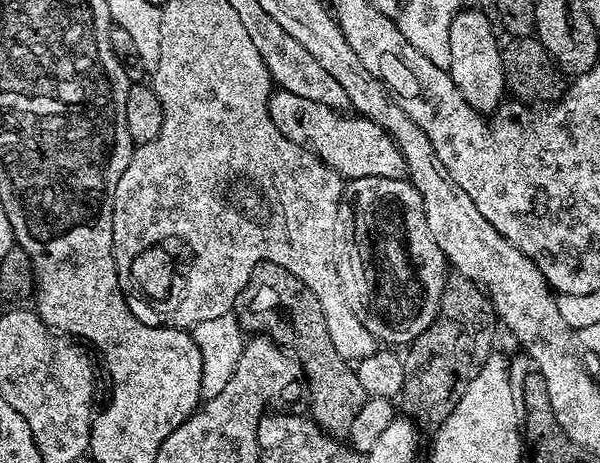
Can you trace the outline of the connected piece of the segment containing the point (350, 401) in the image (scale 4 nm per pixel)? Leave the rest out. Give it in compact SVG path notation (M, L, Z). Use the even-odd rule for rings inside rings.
M262 261L249 275L249 283L235 300L233 312L244 334L270 337L298 361L305 381L307 377L311 420L316 421L324 433L346 434L368 395L361 387L356 370L345 358L337 355L337 347L333 347L333 339L329 339L329 327L325 327L321 303L317 303L313 291L309 291L297 275L285 271L285 267Z

